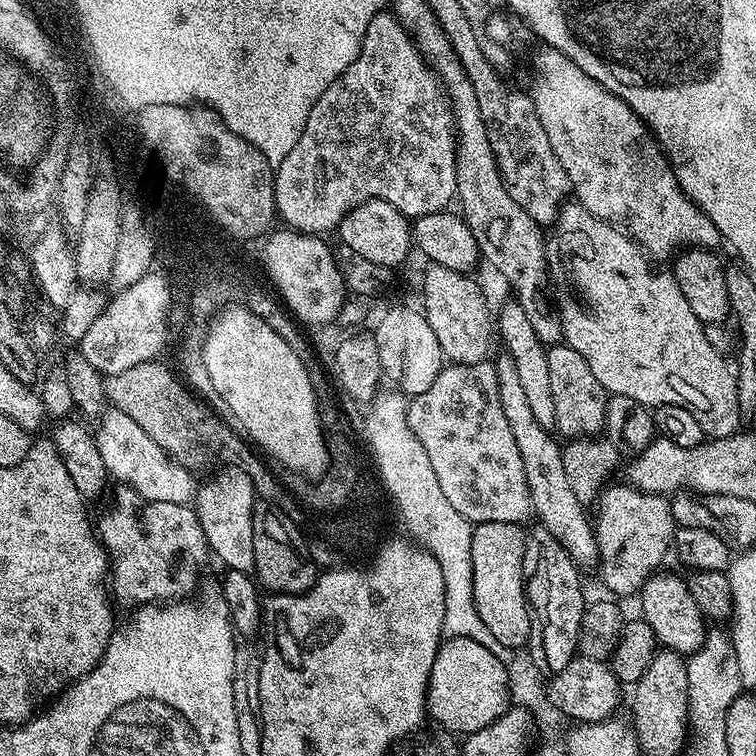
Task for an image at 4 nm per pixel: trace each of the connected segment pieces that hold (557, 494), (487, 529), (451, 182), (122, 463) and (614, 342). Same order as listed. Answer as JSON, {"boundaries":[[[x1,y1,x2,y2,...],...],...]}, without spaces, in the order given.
{"boundaries":[[[500,354,500,357,495,357,494,363,498,376,498,394,502,398,502,414,506,416,506,423,510,426,511,433,514,434,514,442,518,445,518,454,522,454,522,470,526,470,526,486,530,490,532,512,534,516,540,519,537,520,539,527,550,530,550,534,554,534,554,538,558,538,558,542,562,542,566,554,577,566,595,565,599,561,600,555,598,554,594,524,589,513,588,516,584,513,587,512,585,505,578,502,578,497,574,494,570,481,566,478,562,466,562,454,560,453,561,445,556,444,557,437,549,429,538,426,538,421,534,419,534,413,530,410,528,400,524,396,523,387,518,379,518,372,514,370,511,358,506,354]],[[486,522,473,527,470,562,474,570,474,606,486,630,494,634,501,649,523,649,532,633,532,617,526,595,526,553,528,536,525,529,510,522]],[[385,10,377,13,370,24,366,26,366,34,362,38,362,46,358,58,346,66,346,70,332,85,325,90,322,98,314,102,310,114,306,118,306,126,302,130,302,138,298,138,298,143,282,162,275,165,274,179,272,181,272,193,276,195,276,211,279,219,284,219,289,229,305,234,328,234,337,227,344,215,354,210,360,203,365,203,370,199,381,199,390,203,395,210,403,216,415,218,443,212,449,207,448,203,456,200,456,125,452,122,452,105,444,91,444,85,433,72,432,67,426,63,422,53,416,49,408,31,400,24,400,21,392,15,391,11]],[[108,410,103,413,100,422,100,429,94,432,96,445,113,481,118,480,117,483,132,488,152,502,189,505,195,501,198,489,198,481,193,477,195,475,176,460,171,460,162,446,158,446,158,442,154,442,154,438,150,438,150,434,146,434,146,430,142,430,142,426,130,418,130,414]],[[579,202,565,203,552,221,550,231,544,241,544,250,550,292,564,331,563,343,586,358,604,391,613,396,626,394,626,398,634,398,634,402,647,404,653,410,663,404,686,406,686,410,694,414,698,426,702,426,705,437,714,440,741,431,736,373,726,357,710,346,704,325,694,318,694,310,690,310,682,290,678,290,678,282,671,271,655,272,653,261,625,229,591,216]]]}

